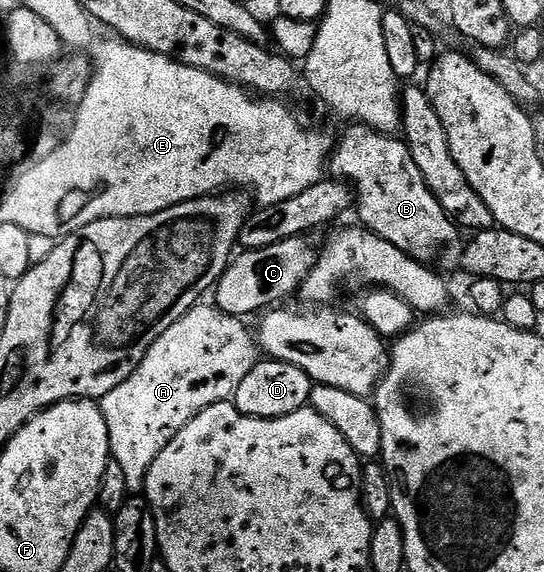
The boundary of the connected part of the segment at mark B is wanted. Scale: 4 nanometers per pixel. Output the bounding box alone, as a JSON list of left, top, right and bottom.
[328,125,460,261]

